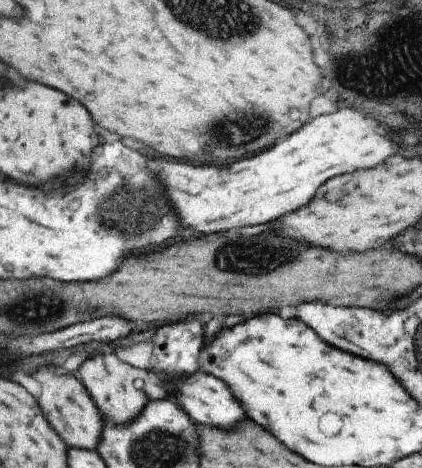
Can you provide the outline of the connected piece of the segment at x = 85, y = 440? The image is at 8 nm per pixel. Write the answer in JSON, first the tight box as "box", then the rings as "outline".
{"box":[33,368,101,450],"outline":[[[43,368],[35,372],[33,378],[41,384],[41,394],[37,400],[39,410],[49,422],[49,426],[61,436],[61,440],[69,448],[95,450],[97,442],[101,440],[101,416],[93,406],[89,394],[85,392],[85,388],[71,376],[55,376],[51,368]]]}

